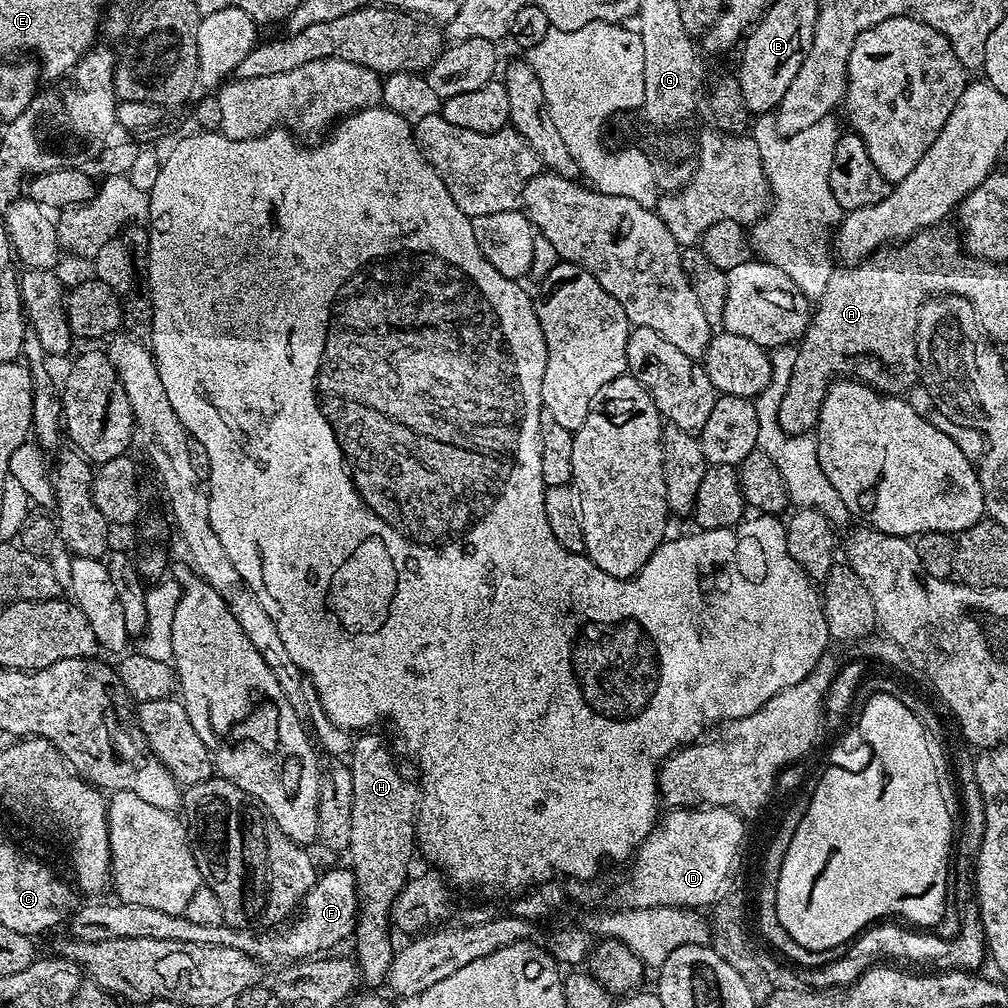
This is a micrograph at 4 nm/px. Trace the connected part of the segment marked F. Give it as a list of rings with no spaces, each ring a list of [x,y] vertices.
[[[347,867],[332,868],[325,876],[323,873],[317,879],[316,885],[304,895],[304,903],[300,905],[298,915],[291,923],[276,931],[261,932],[230,928],[225,923],[218,926],[198,926],[197,923],[190,922],[183,914],[175,916],[166,914],[163,910],[154,910],[151,906],[115,903],[88,904],[85,908],[83,905],[71,917],[71,935],[82,940],[160,938],[173,939],[177,942],[213,943],[214,946],[228,946],[235,950],[242,950],[261,962],[268,962],[268,960],[299,962],[307,958],[319,957],[335,949],[332,948],[335,944],[342,943],[347,936],[349,939],[355,933],[358,889],[356,876],[351,870]]]

